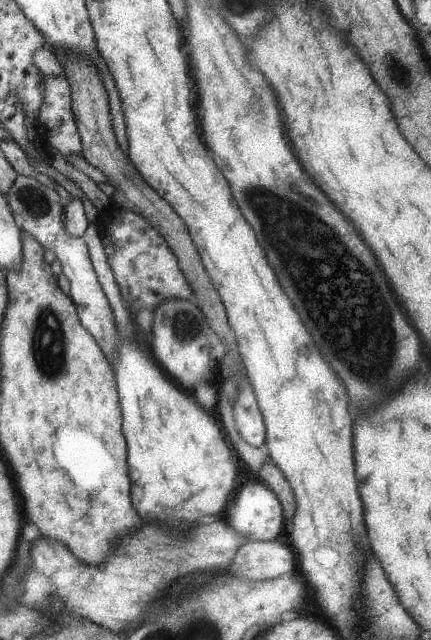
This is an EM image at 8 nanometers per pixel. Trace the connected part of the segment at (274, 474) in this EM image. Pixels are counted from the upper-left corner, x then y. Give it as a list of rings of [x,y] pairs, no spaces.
[[[269,459],[266,465],[263,465],[259,471],[257,471],[259,480],[275,494],[275,497],[279,500],[282,507],[282,514],[284,517],[284,523],[286,530],[290,527],[291,518],[294,514],[294,495],[291,486],[287,483],[284,475],[280,472],[280,469]]]

